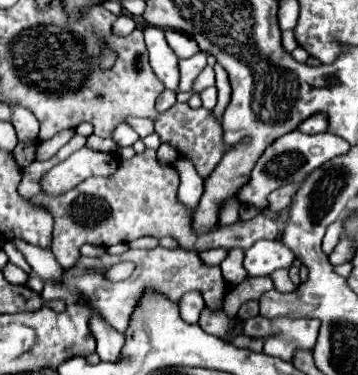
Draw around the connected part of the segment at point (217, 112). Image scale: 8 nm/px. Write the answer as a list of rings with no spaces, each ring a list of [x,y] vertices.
[[[220,64],[214,66],[214,72],[216,72],[218,102],[216,102],[214,110],[212,110],[212,114],[214,114],[214,118],[220,118],[220,116],[224,114],[224,108],[228,106],[228,100],[230,100],[230,84],[228,84],[228,74],[226,74],[226,70],[224,70]]]

